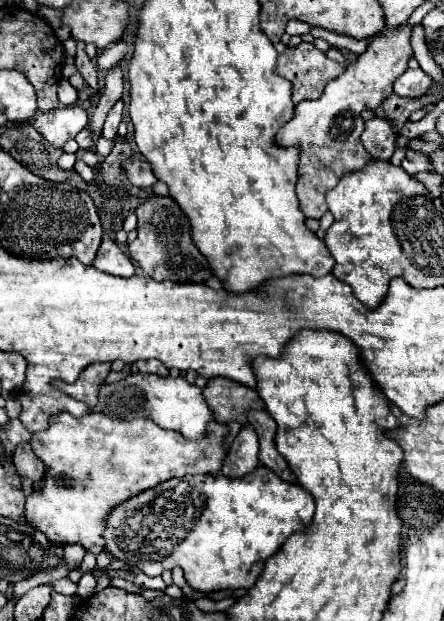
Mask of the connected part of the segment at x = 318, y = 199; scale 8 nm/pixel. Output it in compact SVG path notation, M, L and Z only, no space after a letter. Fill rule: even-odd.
M404 23L392 33L374 37L368 43L366 53L362 53L356 63L348 65L346 71L332 79L326 85L326 91L316 101L302 101L296 105L296 115L278 131L278 145L302 145L300 153L300 169L298 169L298 185L296 193L300 199L300 209L306 217L320 219L326 209L326 193L338 185L342 175L360 171L372 157L366 153L360 143L360 133L364 121L360 117L362 109L376 109L384 97L392 93L394 81L408 69L408 61L412 57L410 47L412 25Z

